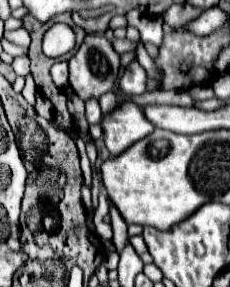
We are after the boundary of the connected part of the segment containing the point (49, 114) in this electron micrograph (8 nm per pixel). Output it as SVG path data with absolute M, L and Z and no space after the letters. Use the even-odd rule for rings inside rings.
M41 92L35 94L35 110L37 110L37 114L43 116L45 120L51 120L51 118L53 118L53 104L51 104Z

